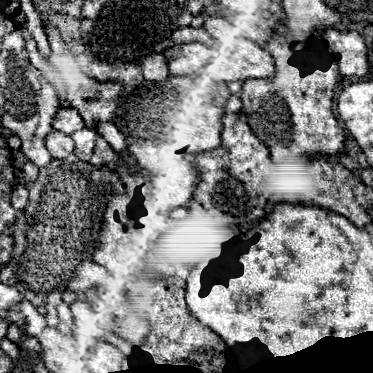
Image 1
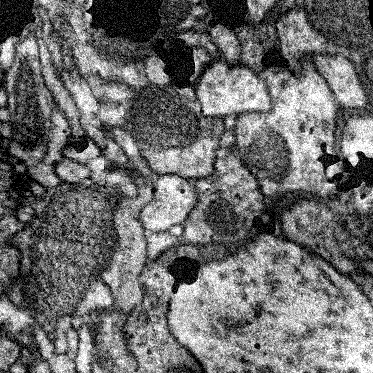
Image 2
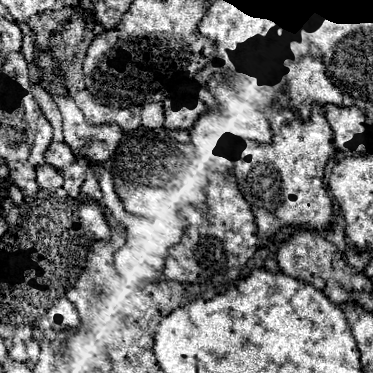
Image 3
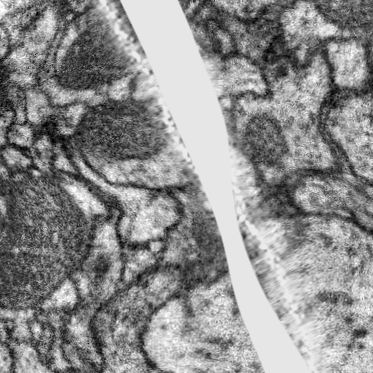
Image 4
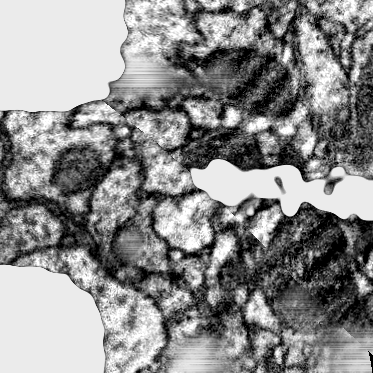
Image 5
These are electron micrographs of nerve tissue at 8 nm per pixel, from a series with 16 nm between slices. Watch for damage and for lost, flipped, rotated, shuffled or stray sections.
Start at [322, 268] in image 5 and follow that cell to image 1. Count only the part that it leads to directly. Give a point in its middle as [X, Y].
[54, 239]

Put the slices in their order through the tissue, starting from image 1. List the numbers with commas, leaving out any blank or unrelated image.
1, 2, 3, 4, 5

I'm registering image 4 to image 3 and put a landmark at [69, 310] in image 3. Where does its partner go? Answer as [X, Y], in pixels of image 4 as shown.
[70, 290]

